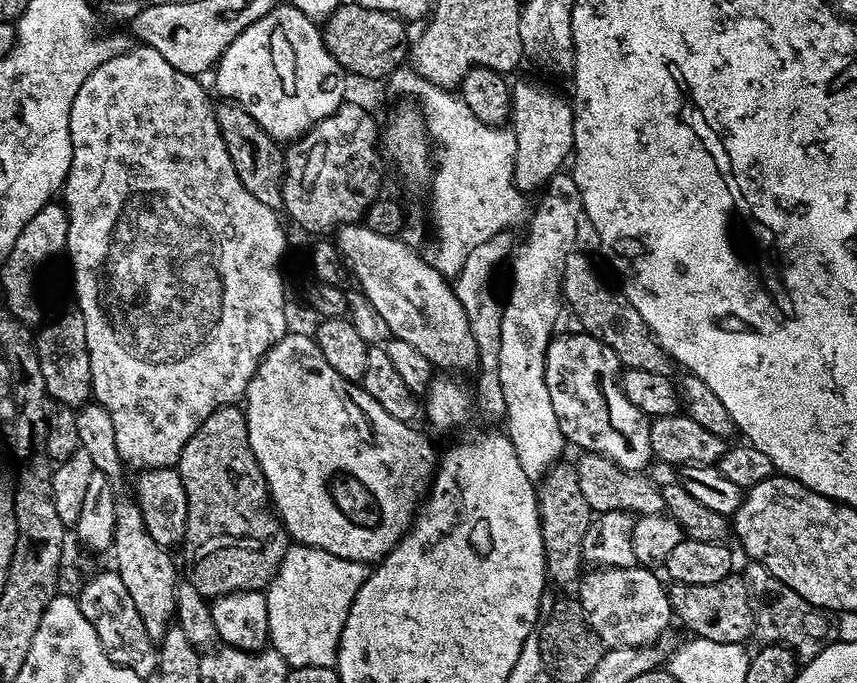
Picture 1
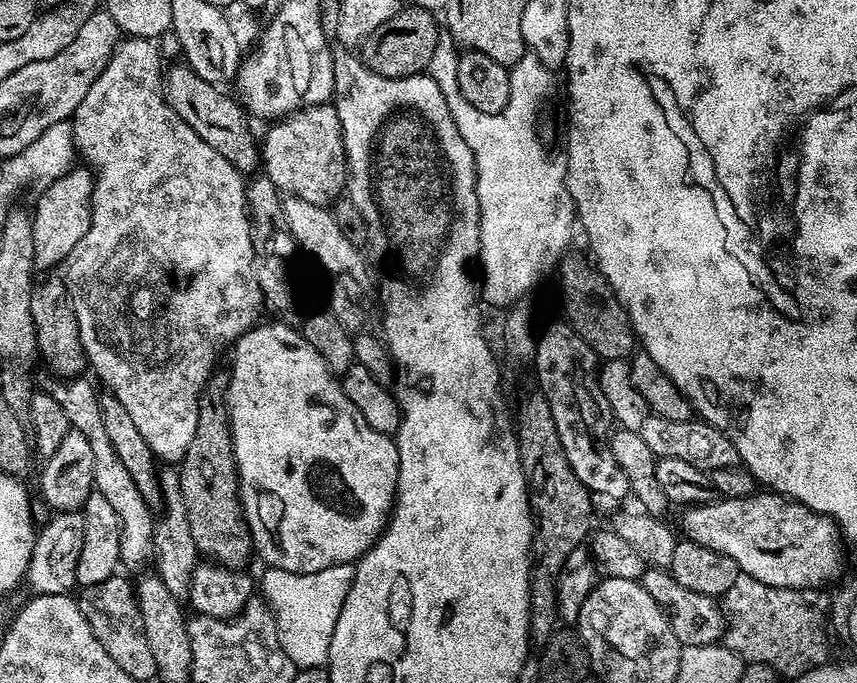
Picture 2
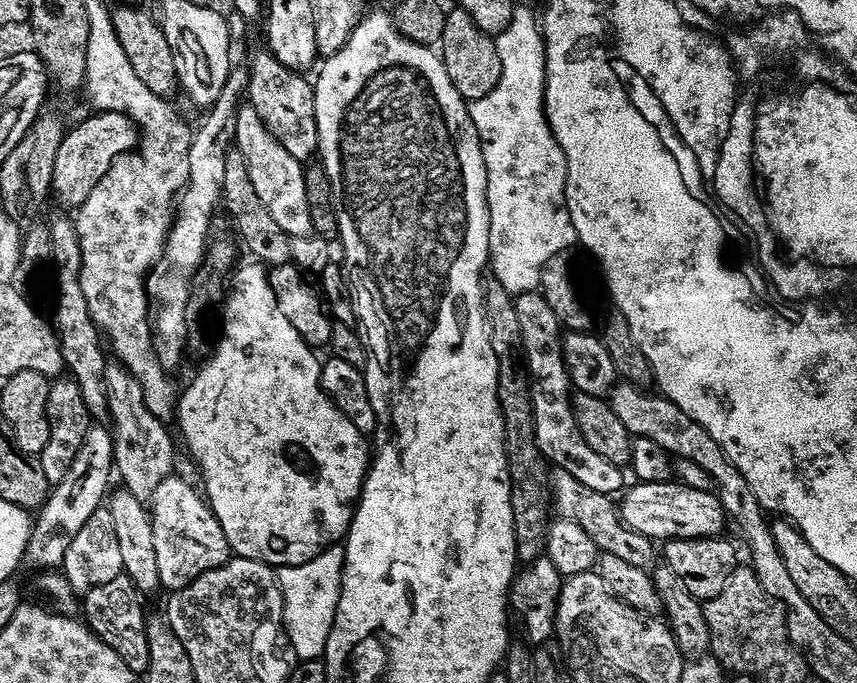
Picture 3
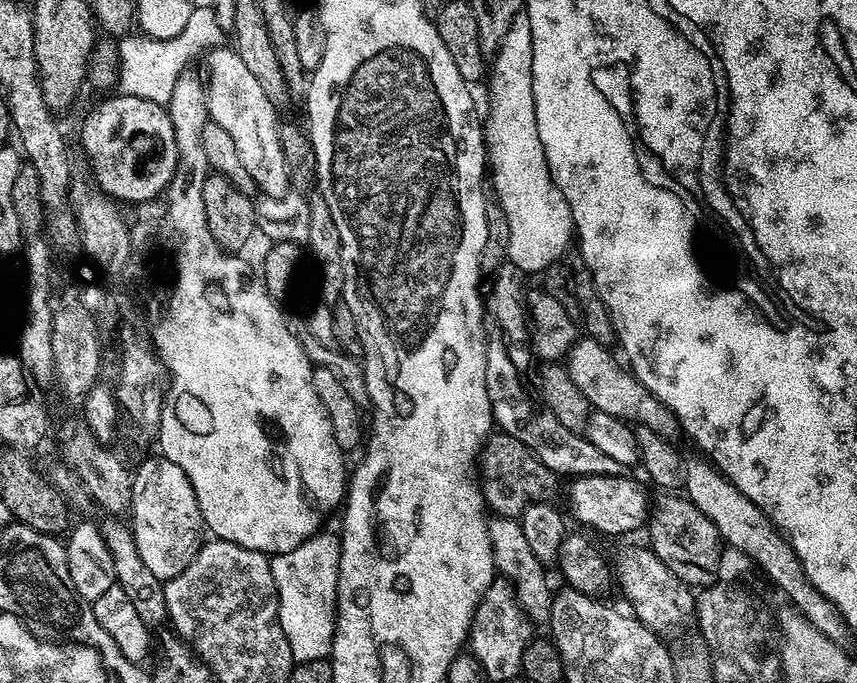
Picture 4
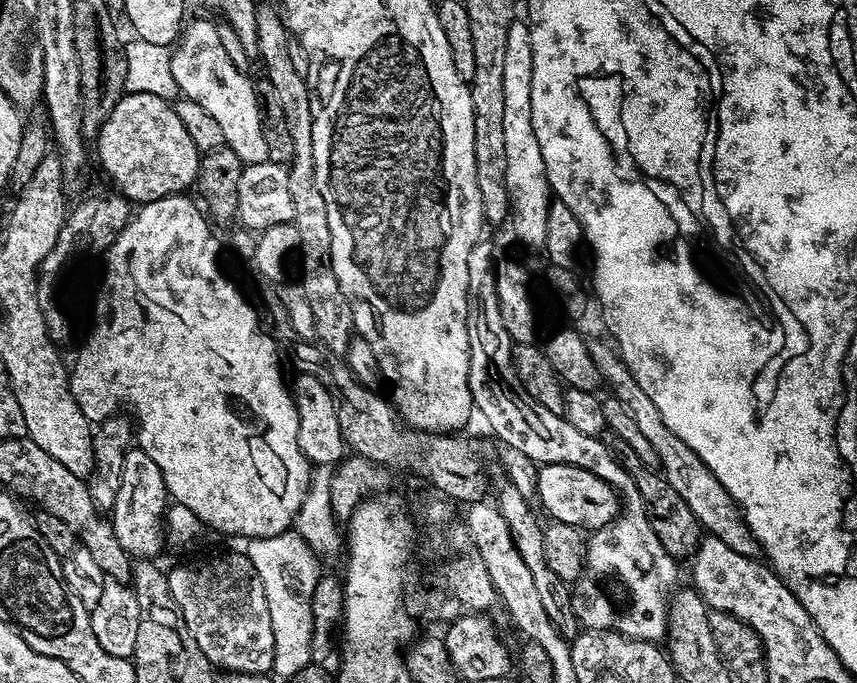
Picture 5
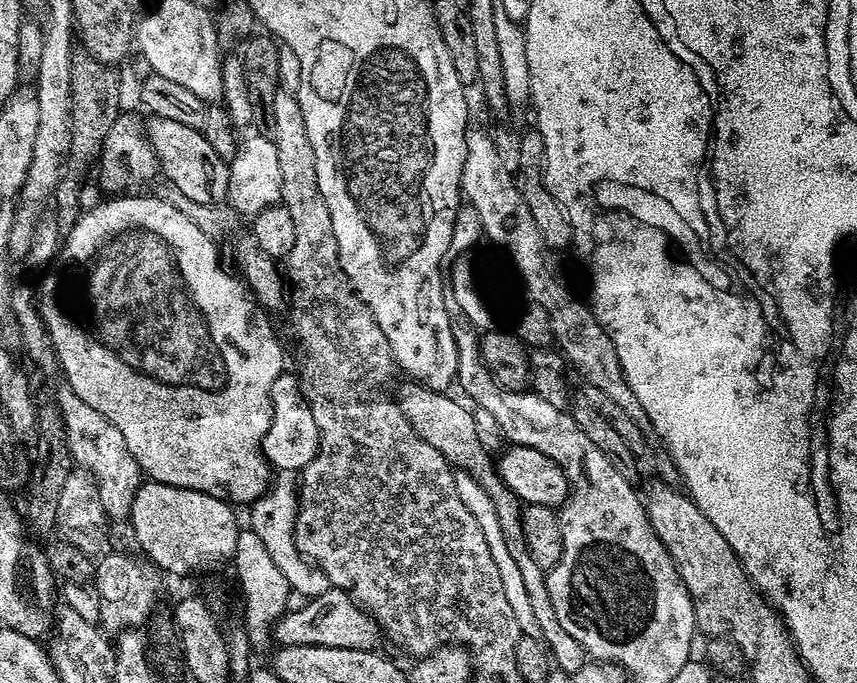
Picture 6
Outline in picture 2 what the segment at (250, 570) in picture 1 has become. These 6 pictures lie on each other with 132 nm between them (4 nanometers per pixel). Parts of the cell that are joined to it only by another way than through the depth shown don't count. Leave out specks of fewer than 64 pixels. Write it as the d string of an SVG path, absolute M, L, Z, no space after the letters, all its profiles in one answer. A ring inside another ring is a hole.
M213 371L200 392L200 400L196 403L196 429L190 438L190 446L186 446L186 454L178 462L180 473L180 489L186 506L186 518L190 522L190 534L194 534L197 553L204 552L209 561L223 564L226 568L240 568L253 555L252 536L248 533L248 525L244 523L240 506L240 481L236 474L236 456L232 452L232 423L228 421L227 371Z

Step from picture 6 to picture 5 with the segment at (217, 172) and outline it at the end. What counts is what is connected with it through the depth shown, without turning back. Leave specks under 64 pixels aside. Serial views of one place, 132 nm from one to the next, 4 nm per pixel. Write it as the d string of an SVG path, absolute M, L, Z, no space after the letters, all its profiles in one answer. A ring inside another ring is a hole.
M129 92L123 95L99 128L94 143L105 174L117 184L115 187L120 194L140 206L158 198L187 193L187 188L191 184L193 187L200 175L202 154L194 146L186 126L182 126L182 118L178 118L175 107L167 99L156 97L154 94Z

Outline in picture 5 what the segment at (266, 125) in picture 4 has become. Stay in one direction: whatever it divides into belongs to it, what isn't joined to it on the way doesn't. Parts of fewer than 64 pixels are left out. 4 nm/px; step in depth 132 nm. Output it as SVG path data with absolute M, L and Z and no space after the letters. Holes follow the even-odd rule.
M196 20L192 25L189 23L183 29L179 46L180 49L175 49L171 53L174 82L179 88L179 95L198 102L198 106L202 106L202 110L208 111L218 121L218 126L222 126L225 145L236 153L244 166L267 161L268 147L264 137L266 125L262 115L260 97L256 94L255 83L251 79L248 81L249 73L245 69L234 66L234 62L230 62L230 54L226 54L222 42L218 42L216 24L208 20Z

